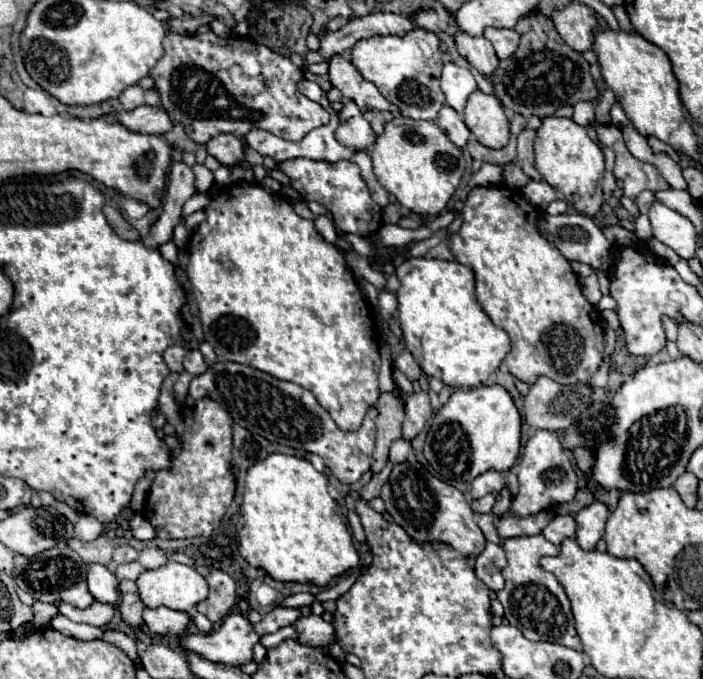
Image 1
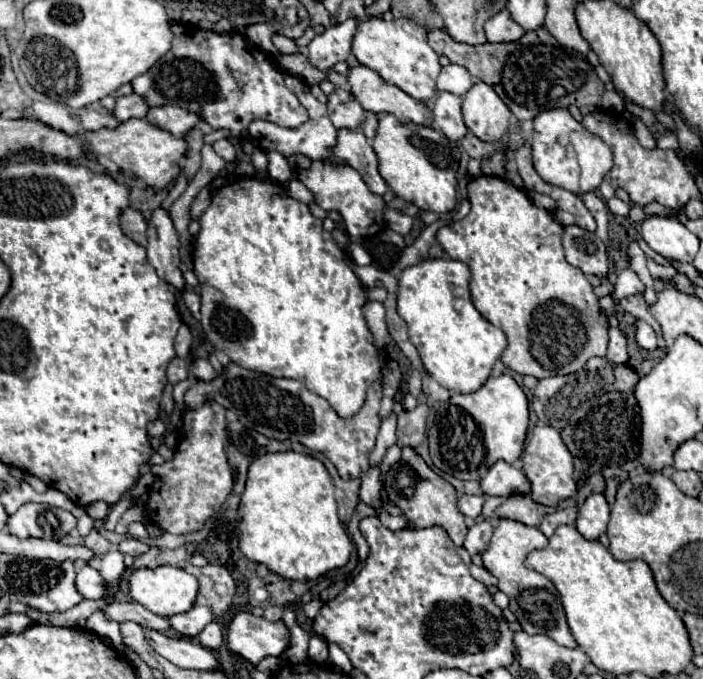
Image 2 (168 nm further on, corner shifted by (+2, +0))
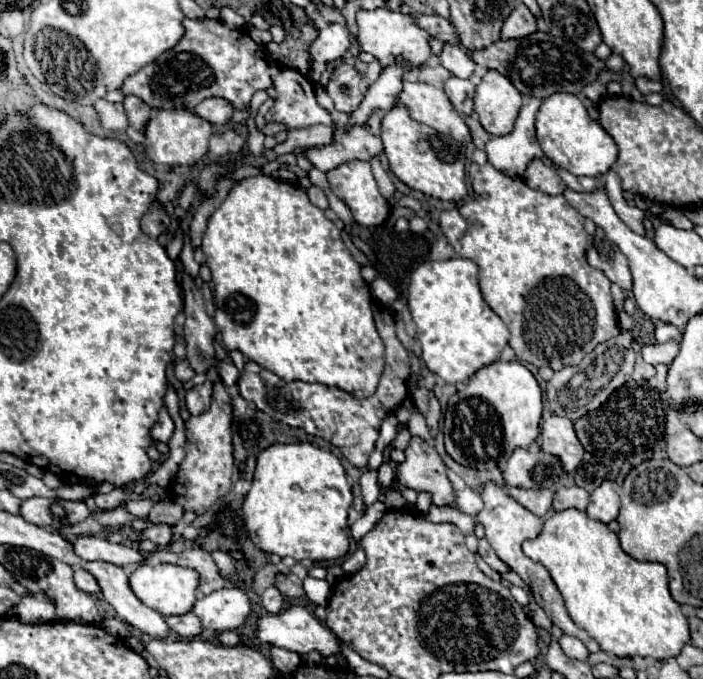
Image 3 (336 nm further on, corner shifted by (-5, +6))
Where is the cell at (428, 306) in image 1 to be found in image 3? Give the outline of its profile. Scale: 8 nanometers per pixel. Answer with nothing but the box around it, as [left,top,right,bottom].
[408,259,508,383]

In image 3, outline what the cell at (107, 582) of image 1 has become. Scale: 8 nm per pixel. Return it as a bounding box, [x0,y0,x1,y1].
[74,567,98,595]

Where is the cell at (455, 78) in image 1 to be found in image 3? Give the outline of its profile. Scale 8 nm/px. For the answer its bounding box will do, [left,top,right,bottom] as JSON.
[440,43,476,79]

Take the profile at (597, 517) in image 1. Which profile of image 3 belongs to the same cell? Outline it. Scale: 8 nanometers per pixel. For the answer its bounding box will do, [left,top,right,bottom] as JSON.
[586,481,620,523]

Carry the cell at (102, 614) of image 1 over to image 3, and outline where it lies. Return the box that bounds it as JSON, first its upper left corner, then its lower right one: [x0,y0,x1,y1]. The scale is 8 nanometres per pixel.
[164,611,202,639]

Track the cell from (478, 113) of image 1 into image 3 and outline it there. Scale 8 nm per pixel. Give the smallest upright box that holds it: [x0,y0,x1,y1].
[474,69,524,135]

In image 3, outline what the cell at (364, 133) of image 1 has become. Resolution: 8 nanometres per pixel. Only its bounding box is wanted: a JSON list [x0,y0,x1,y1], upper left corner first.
[326,63,364,113]

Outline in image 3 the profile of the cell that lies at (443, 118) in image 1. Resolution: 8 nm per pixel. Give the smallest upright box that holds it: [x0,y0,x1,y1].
[444,77,474,115]

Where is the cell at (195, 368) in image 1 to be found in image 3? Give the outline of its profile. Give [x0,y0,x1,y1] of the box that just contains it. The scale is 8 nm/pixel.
[216,361,240,387]

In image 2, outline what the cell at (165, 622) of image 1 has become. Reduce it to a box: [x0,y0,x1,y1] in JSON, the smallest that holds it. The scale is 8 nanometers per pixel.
[167,605,213,637]

